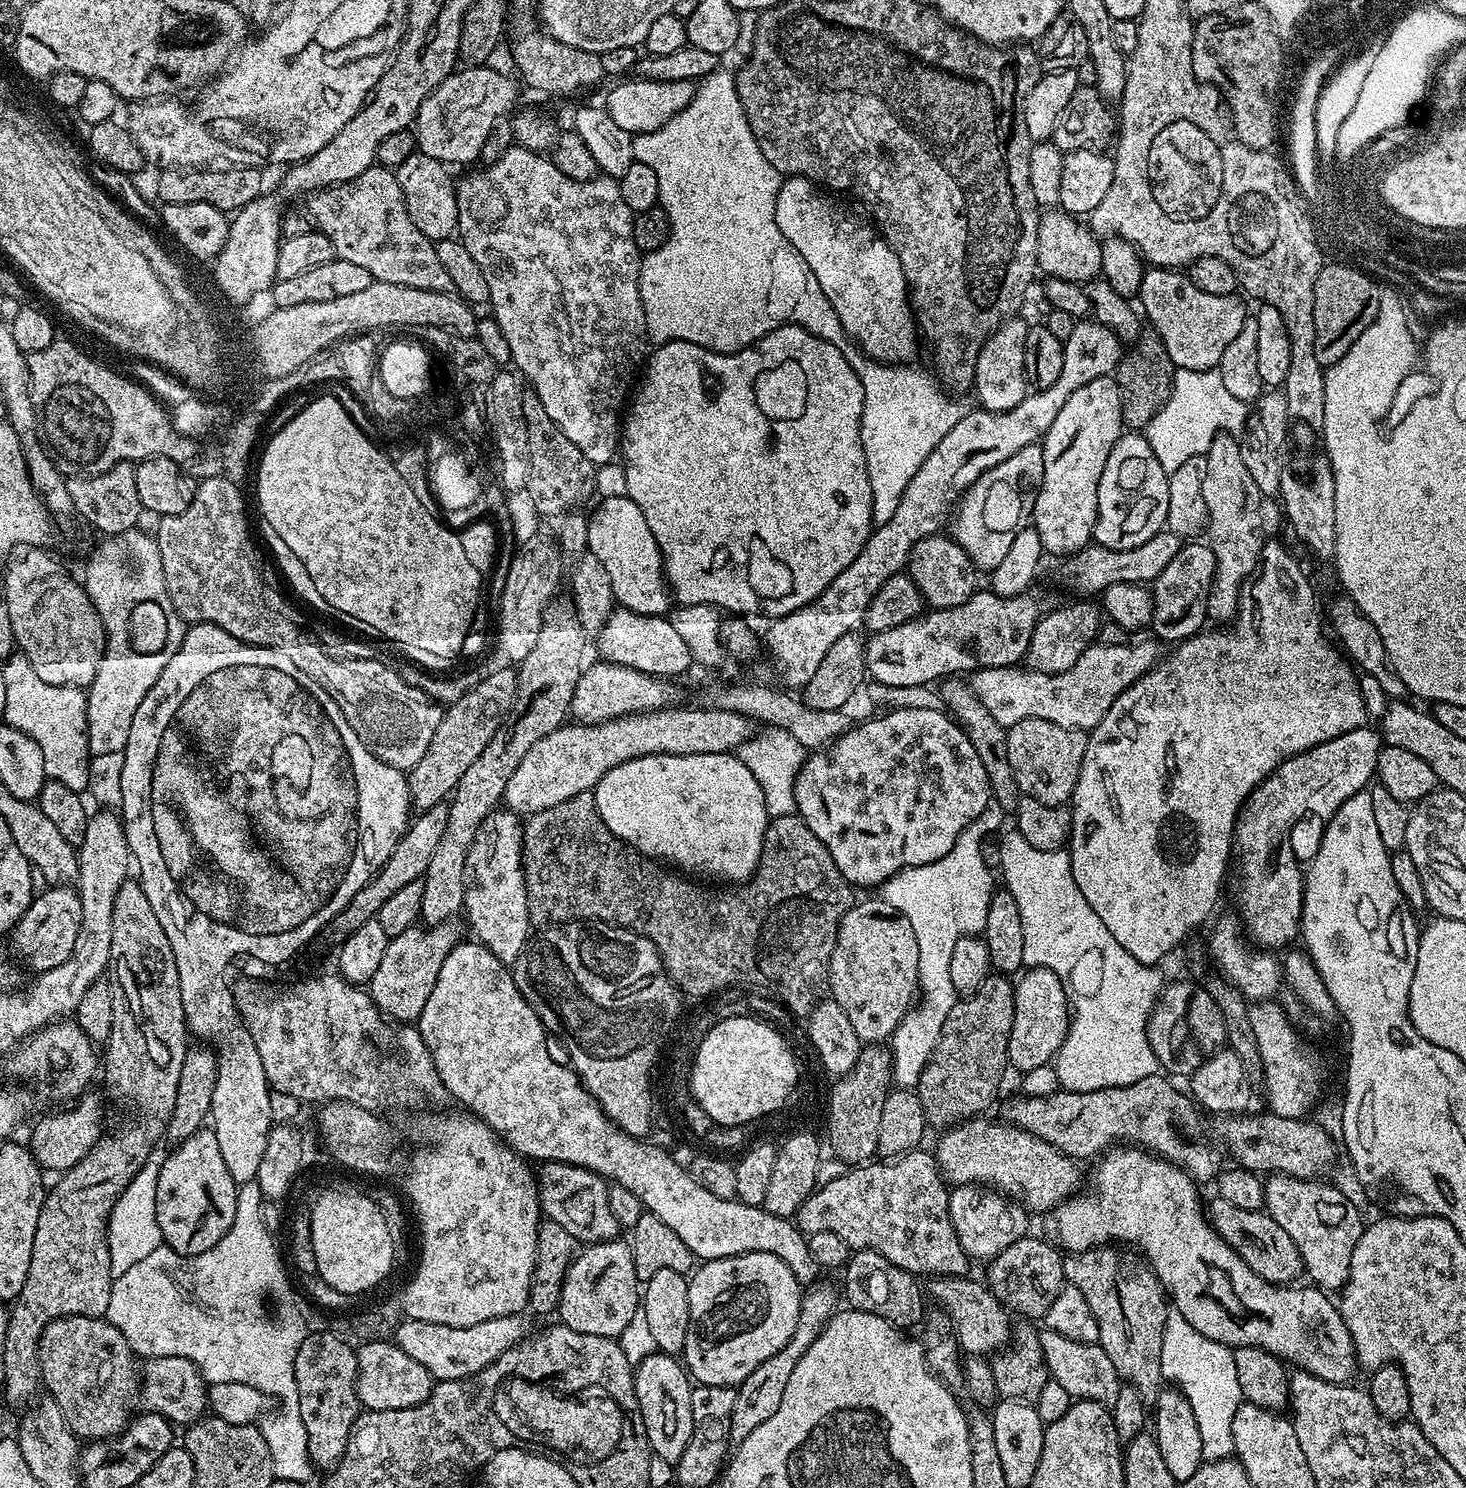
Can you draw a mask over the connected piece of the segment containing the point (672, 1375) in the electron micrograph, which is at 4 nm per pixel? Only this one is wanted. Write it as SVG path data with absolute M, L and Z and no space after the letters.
M655 1350L634 1368L634 1390L646 1426L646 1438L653 1456L675 1466L690 1442L694 1430L692 1413L693 1381L690 1379L683 1363L675 1355L668 1355Z

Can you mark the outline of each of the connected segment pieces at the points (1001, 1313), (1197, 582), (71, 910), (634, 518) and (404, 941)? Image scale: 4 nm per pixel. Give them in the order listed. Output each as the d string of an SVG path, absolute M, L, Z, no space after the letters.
M938 1276L926 1284L927 1295L937 1300L946 1313L953 1332L965 1353L987 1357L995 1354L1011 1341L1014 1324L1008 1321L1009 1309L1001 1304L999 1298L988 1289L987 1283L972 1280L968 1276Z
M1188 542L1180 547L1178 554L1174 554L1174 559L1166 565L1166 570L1162 570L1162 574L1158 574L1158 578L1152 581L1150 585L1152 593L1150 628L1151 631L1157 632L1155 635L1161 641L1189 640L1191 636L1197 635L1205 627L1208 620L1206 602L1210 598L1215 569L1216 559L1212 547L1206 542Z
M48 886L33 895L32 905L22 914L10 933L10 941L16 952L39 974L62 966L74 950L74 938L78 938L78 926L82 922L80 894L72 886Z
M626 494L608 496L588 516L588 551L602 562L606 575L610 577L612 599L619 607L634 610L643 616L664 616L670 604L670 589L664 578L664 559L658 550L658 542L654 534L650 534L650 526L646 526L646 517L642 510Z
M451 919L429 928L413 926L389 939L382 962L370 981L372 1000L389 1021L419 1021L426 1006L426 998L430 998L430 990L434 990L438 970L442 970L442 962L446 962L446 954L450 954L450 950L454 950L461 943L462 936L456 923L455 919Z

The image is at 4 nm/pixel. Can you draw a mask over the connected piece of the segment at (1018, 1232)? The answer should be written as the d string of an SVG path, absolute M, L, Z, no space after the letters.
M972 1184L957 1185L951 1189L948 1197L948 1213L950 1214L953 1232L959 1240L969 1259L990 1262L994 1257L1012 1246L1029 1233L1029 1213L1017 1201L1009 1200L1001 1193L986 1190L979 1197L977 1189Z

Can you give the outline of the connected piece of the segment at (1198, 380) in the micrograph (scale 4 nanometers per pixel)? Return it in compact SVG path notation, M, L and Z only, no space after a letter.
M1176 369L1170 398L1154 418L1142 429L1142 435L1150 442L1154 458L1158 458L1164 472L1173 472L1195 456L1207 456L1210 442L1221 434L1240 434L1248 421L1249 405L1234 398L1222 383L1218 370Z

